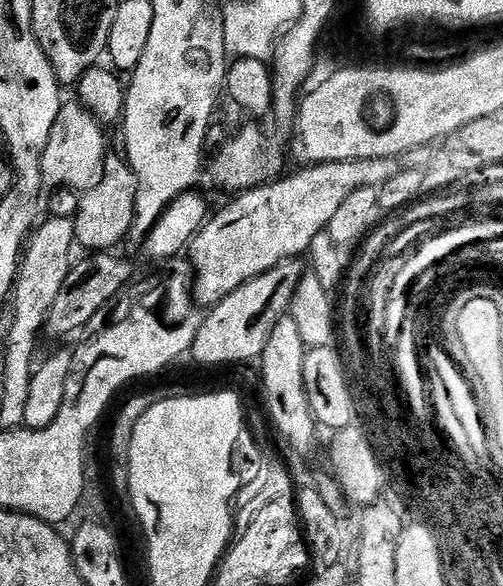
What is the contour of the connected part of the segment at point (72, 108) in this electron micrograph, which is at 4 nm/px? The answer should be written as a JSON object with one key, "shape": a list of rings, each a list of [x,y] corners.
{"shape":[[[76,102],[65,103],[58,118],[54,118],[54,126],[42,154],[40,175],[43,183],[47,187],[49,184],[52,190],[87,190],[93,187],[106,158],[103,131],[100,121],[87,108]]]}

